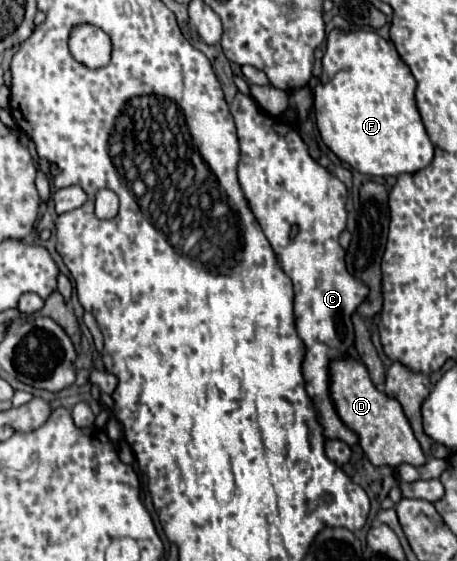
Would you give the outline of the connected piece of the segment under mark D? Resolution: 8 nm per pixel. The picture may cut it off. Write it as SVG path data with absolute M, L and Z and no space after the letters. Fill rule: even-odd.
M343 357L343 359L331 359L329 363L329 395L335 405L337 415L341 421L357 433L359 445L365 451L367 459L377 465L377 467L397 467L401 463L409 465L423 465L425 463L425 453L421 451L411 425L407 417L403 415L403 409L397 399L387 397L385 393L379 393L375 385L369 379L367 367L353 359L353 357Z

